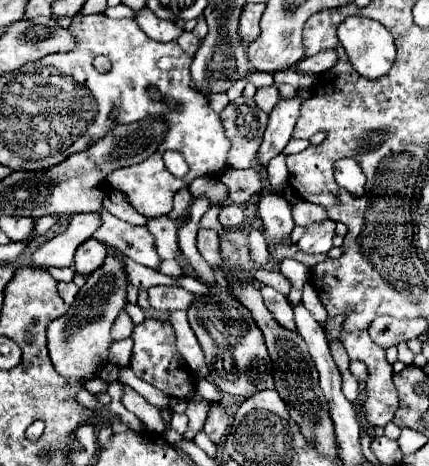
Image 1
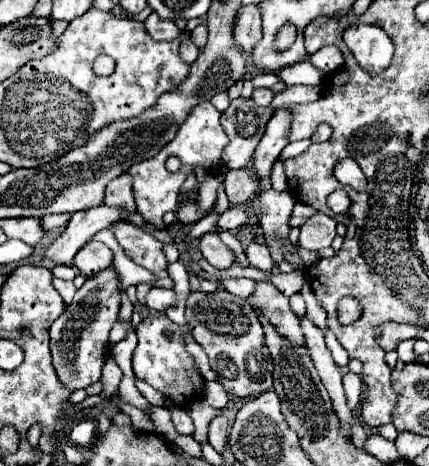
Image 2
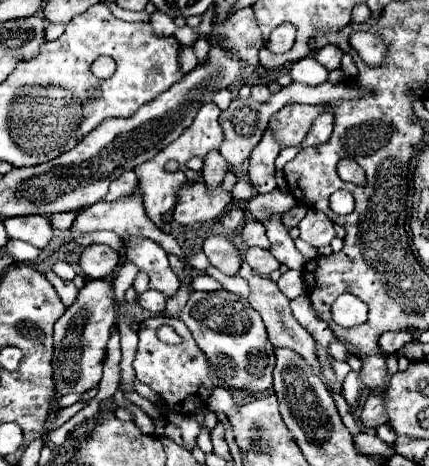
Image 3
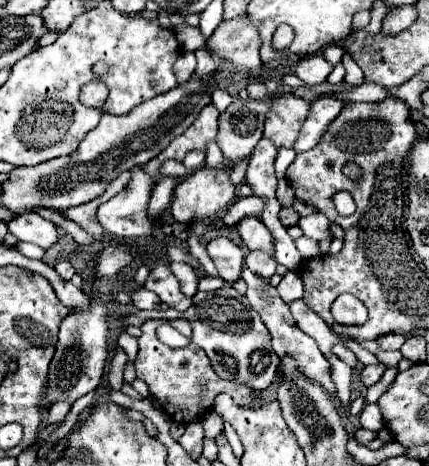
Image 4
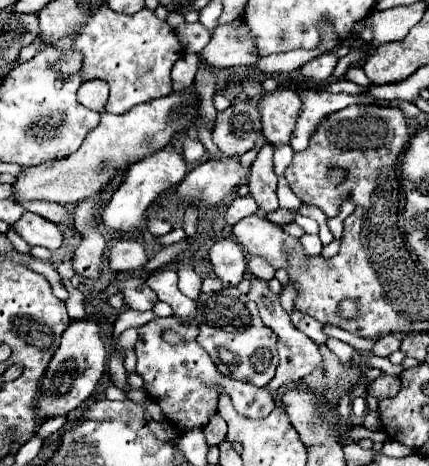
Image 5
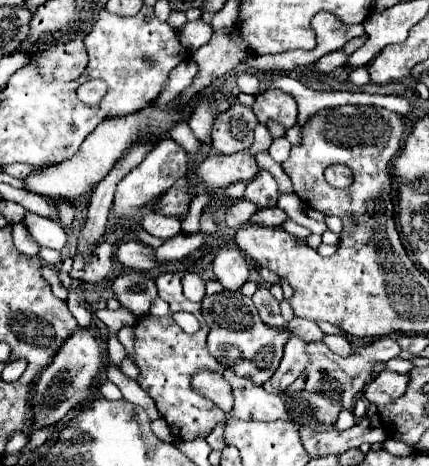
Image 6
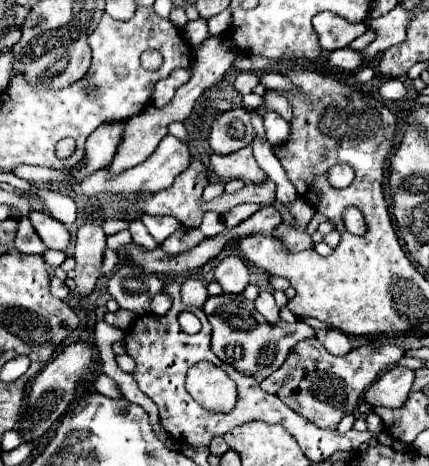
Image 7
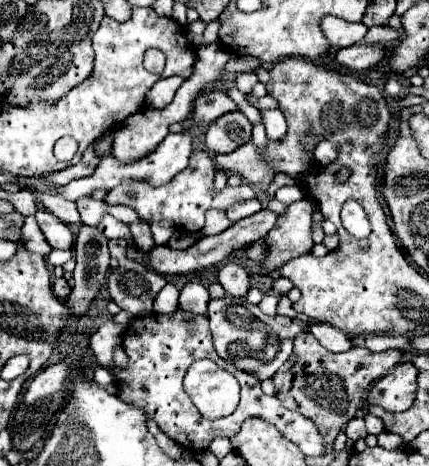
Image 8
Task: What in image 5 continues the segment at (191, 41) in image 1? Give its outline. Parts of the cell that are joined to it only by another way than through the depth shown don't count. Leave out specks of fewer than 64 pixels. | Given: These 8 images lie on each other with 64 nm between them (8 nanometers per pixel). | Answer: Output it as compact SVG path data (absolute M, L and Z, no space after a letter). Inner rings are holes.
M182 54L182 58L172 68L172 84L174 84L174 90L192 86L194 74L198 70L198 64L200 64L200 56L198 54Z

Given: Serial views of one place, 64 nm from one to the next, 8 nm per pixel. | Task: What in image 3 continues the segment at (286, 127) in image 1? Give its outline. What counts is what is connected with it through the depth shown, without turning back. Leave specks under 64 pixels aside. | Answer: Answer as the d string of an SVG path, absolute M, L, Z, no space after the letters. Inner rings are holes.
M266 130L262 140L258 142L258 146L252 150L248 176L250 176L250 182L254 184L254 188L260 194L270 192L272 188L276 188L276 182L274 182L274 172L276 172L274 160L280 154L280 150L282 150L282 146L276 140L276 136L272 134L272 130Z

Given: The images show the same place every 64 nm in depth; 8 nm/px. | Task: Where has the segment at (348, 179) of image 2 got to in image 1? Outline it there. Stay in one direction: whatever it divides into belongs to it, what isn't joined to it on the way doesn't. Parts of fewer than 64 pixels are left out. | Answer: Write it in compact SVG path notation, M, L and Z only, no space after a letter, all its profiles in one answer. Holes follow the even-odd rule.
M353 158L338 160L335 163L334 176L338 186L348 190L352 196L362 196L364 194L366 176Z

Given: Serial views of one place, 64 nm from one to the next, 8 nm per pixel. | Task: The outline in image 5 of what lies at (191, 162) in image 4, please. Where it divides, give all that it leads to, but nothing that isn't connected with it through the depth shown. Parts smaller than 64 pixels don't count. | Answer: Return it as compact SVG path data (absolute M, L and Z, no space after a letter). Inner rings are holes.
M194 140L188 142L188 146L184 146L184 160L186 164L198 164L200 158L204 158L204 146L198 144Z

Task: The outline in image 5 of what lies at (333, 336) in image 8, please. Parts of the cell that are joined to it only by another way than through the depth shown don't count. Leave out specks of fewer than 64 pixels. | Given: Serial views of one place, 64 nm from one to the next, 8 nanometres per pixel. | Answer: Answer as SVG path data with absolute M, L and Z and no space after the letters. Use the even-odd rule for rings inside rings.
M328 338L326 346L328 346L328 348L330 348L330 350L332 350L344 364L352 364L354 354L356 354L356 350L354 350L352 346L348 346L348 344L344 344L344 342L336 340L336 338Z

